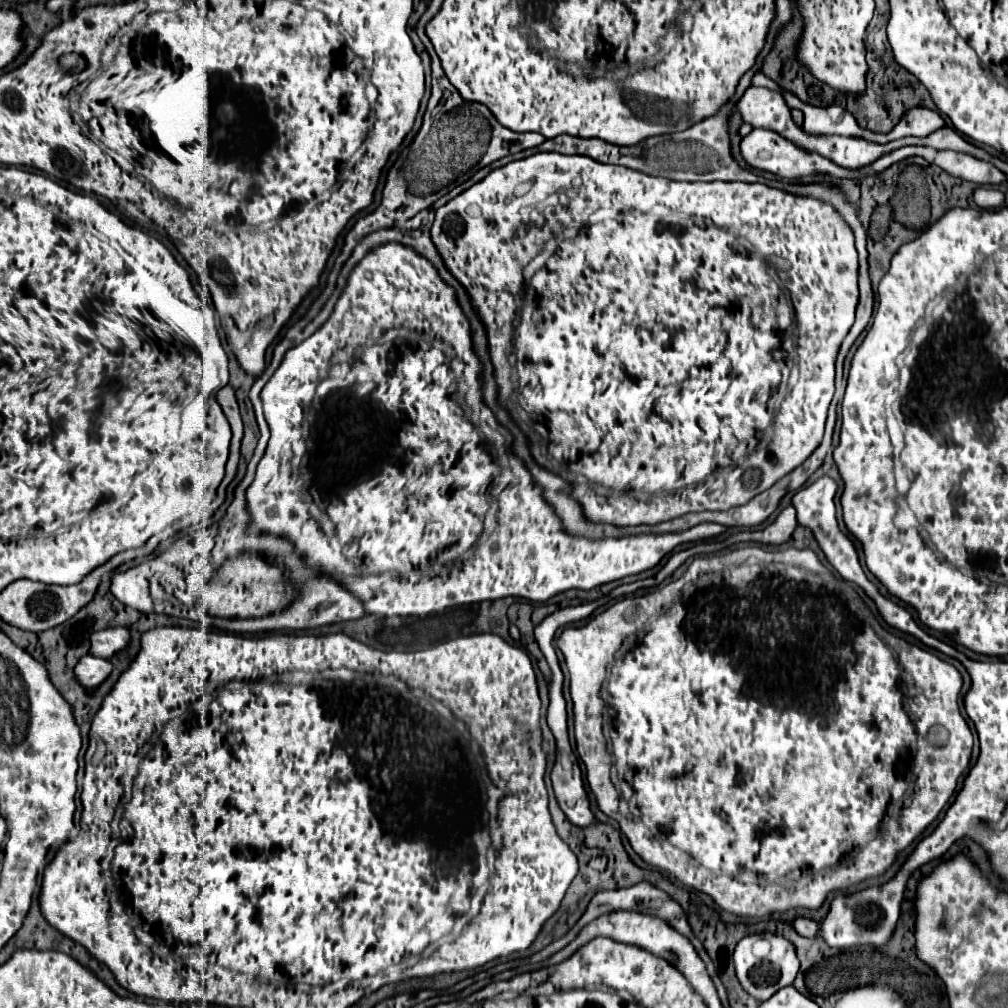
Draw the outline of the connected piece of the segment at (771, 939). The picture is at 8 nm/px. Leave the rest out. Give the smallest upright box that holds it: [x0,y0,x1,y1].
[734,932,800,1002]

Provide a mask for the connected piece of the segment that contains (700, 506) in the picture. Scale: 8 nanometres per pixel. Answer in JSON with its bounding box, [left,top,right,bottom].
[430,92,874,540]

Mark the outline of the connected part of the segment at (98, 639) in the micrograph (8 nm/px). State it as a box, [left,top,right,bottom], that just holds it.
[90,628,130,658]

